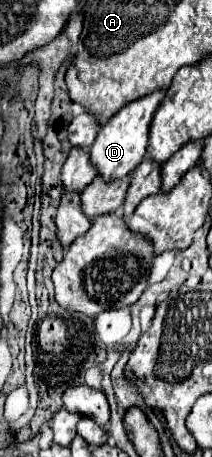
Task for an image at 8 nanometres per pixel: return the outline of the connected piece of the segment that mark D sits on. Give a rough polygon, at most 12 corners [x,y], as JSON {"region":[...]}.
{"region":[[166,91],[120,109],[90,147],[110,183],[146,157],[148,129]]}

